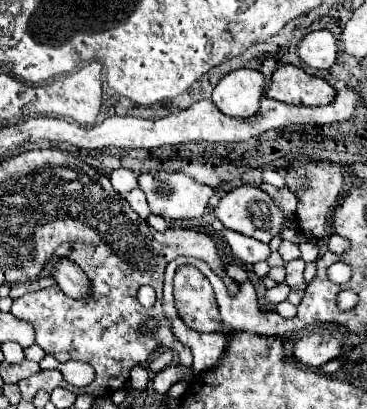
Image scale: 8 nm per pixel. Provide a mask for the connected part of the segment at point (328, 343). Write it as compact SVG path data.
M311 333L301 337L293 345L293 359L309 369L321 367L339 355L341 355L341 343L331 335Z

